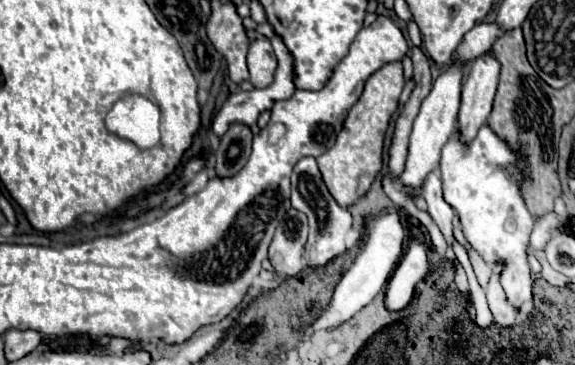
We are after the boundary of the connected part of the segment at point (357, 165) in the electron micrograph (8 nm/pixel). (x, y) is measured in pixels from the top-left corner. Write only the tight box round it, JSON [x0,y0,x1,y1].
[317,61,405,207]

